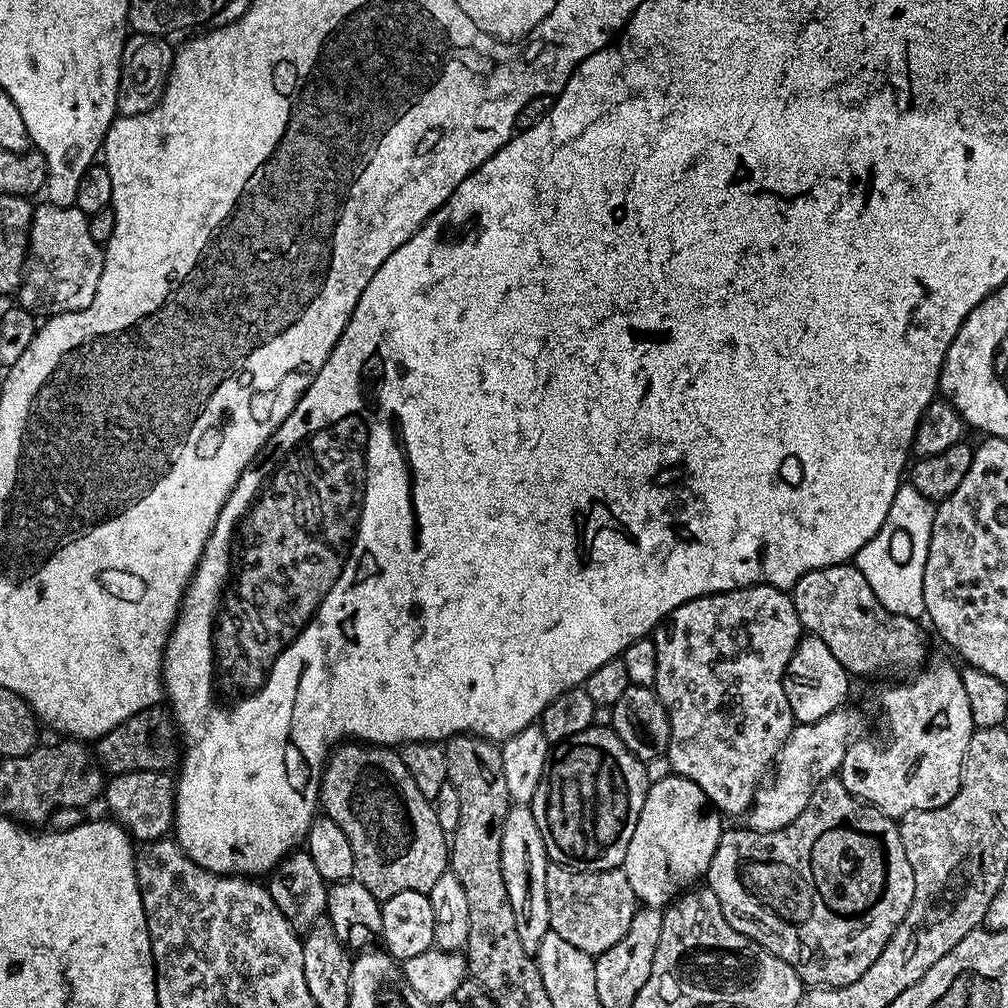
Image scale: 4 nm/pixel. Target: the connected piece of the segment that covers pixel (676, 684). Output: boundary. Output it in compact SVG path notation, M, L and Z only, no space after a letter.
M751 584L748 588L735 588L733 592L714 592L710 596L699 596L682 606L675 608L665 620L660 621L654 629L654 639L658 650L658 674L656 675L656 696L662 702L666 714L670 718L670 746L667 758L675 775L694 782L704 792L712 808L721 813L736 816L747 813L752 807L756 792L765 783L770 769L776 763L776 755L788 740L794 727L790 702L784 689L784 671L798 646L802 629L798 610L794 610L791 595L785 589L775 588L769 584Z

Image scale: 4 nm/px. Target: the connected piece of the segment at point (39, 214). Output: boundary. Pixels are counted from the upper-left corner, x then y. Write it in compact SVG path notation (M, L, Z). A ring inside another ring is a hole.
M47 202L37 203L32 214L32 225L28 231L28 259L24 261L24 279L18 289L19 307L40 318L60 316L64 312L77 312L90 302L98 290L98 278L102 278L104 250L101 244L90 238L88 218L75 206L63 208Z

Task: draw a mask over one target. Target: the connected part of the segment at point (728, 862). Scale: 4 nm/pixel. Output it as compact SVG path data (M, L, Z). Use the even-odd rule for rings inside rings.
M839 775L826 777L814 790L806 810L802 810L802 814L798 814L798 818L794 818L794 822L790 822L790 826L782 830L756 832L753 828L741 826L741 828L732 828L729 832L728 829L721 831L720 841L714 850L714 858L706 873L706 884L718 898L722 914L726 914L726 922L730 922L734 930L746 934L754 942L762 945L767 952L782 958L782 962L789 964L805 985L826 988L841 988L858 982L858 978L862 978L862 974L866 974L866 970L874 966L878 954L882 954L886 942L890 942L894 930L898 930L902 918L906 918L910 902L914 902L914 870L910 870L910 862L902 846L897 821L872 805L865 804L856 796L852 796L850 790L842 786Z

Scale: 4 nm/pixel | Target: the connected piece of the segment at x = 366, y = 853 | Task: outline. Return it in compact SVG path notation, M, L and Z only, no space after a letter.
M344 742L332 749L324 773L320 776L319 807L323 815L330 817L350 838L350 850L354 850L355 879L370 890L377 900L383 902L402 890L427 892L434 882L450 868L450 840L438 826L438 814L433 801L428 800L418 790L410 770L406 770L399 751L388 746L365 744L363 742Z

